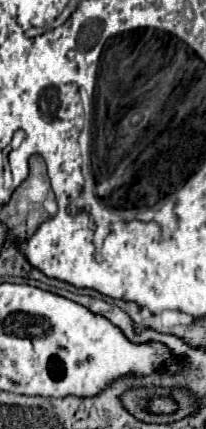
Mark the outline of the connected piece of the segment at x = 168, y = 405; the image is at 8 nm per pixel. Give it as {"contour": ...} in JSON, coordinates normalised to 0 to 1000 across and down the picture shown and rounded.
{"contour":[[[752,928],[723,942],[723,956],[733,960],[840,960],[850,951],[859,951],[850,937],[840,932],[811,932],[811,928]]]}

